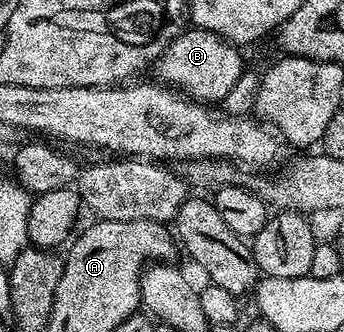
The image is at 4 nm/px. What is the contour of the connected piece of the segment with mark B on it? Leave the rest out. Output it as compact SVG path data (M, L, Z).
M187 27L177 35L177 39L173 39L169 43L169 47L165 47L165 51L153 66L153 72L159 76L156 78L162 84L174 87L194 100L204 103L219 103L222 102L225 95L229 95L229 91L233 91L237 79L241 79L241 75L245 71L243 57L239 53L242 52L236 46L224 37L218 37L213 31Z

